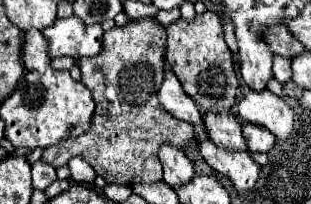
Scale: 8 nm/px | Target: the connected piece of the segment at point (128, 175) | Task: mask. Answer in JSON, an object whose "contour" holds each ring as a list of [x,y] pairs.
{"contour":[[[135,19],[123,27],[109,29],[103,35],[103,53],[79,59],[83,85],[91,91],[95,101],[91,129],[79,137],[69,137],[57,145],[45,147],[43,161],[63,167],[71,157],[79,155],[107,183],[131,187],[161,181],[159,147],[171,143],[185,149],[185,145],[193,141],[191,125],[167,113],[157,99],[165,73],[165,39],[165,27],[155,19]]]}

